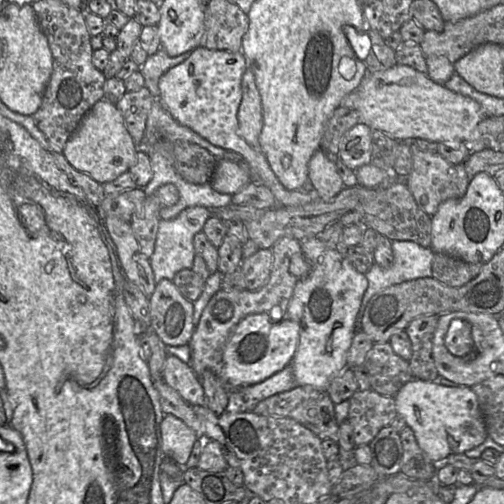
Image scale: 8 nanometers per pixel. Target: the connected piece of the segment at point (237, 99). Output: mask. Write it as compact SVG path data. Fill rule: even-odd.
M198 47L191 51L182 63L170 68L159 80L162 106L181 125L187 126L211 144L232 151L247 164L250 177L271 190L279 206L301 206L315 198L304 190L287 190L276 178L266 157L259 149L253 149L240 135L237 112L242 98L241 81L247 69L247 61L241 52L210 50Z

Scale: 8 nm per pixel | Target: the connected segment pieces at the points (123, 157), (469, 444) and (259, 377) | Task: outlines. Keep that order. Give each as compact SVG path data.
M101 99L84 115L66 142L63 154L74 168L104 184L129 171L135 163L138 150L119 109L107 99Z
M412 379L393 398L397 414L412 429L419 447L433 463L452 454L464 454L488 437L478 398L470 387L449 387Z
M268 314L246 316L232 330L223 355L225 379L234 387L258 384L289 365L296 353L300 340L300 326L286 317L273 321Z

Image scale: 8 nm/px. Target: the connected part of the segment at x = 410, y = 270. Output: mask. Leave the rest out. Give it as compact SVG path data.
M392 241L394 261L389 268L382 268L374 263L365 275L368 287L364 293L361 307L356 317L355 331L361 330L364 310L376 293L403 282L432 277L432 264L435 253L411 241Z

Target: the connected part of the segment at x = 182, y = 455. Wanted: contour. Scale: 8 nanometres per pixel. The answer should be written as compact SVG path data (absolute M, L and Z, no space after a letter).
M164 414L161 422L162 449L166 458L186 465L198 437L181 419Z

